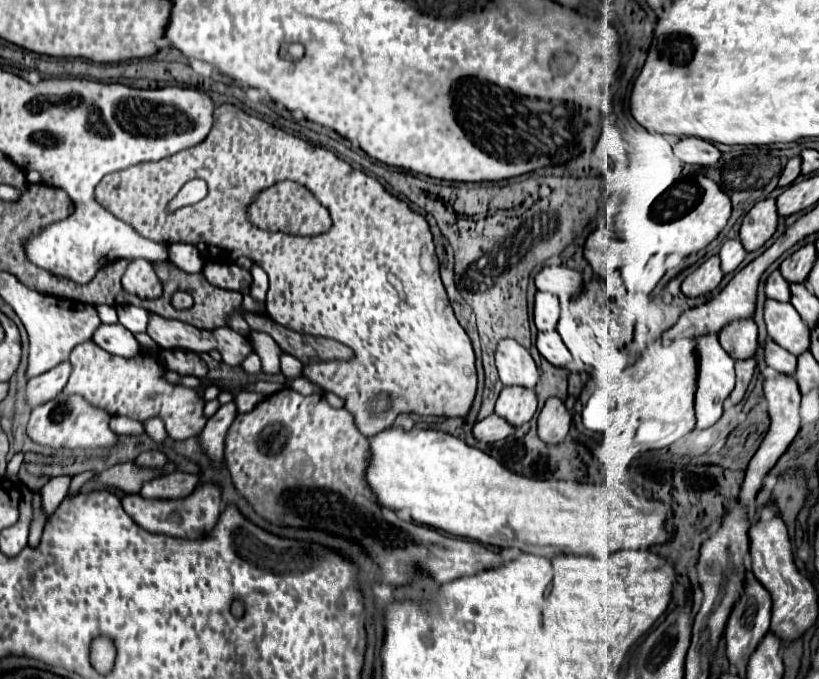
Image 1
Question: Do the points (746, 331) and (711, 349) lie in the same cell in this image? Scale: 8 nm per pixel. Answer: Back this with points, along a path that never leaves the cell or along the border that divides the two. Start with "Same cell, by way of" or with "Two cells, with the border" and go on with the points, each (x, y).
Two cells, with the border (718, 335), (718, 339), (721, 343), (721, 346), (731, 355), (731, 358), (734, 358), (736, 361)

